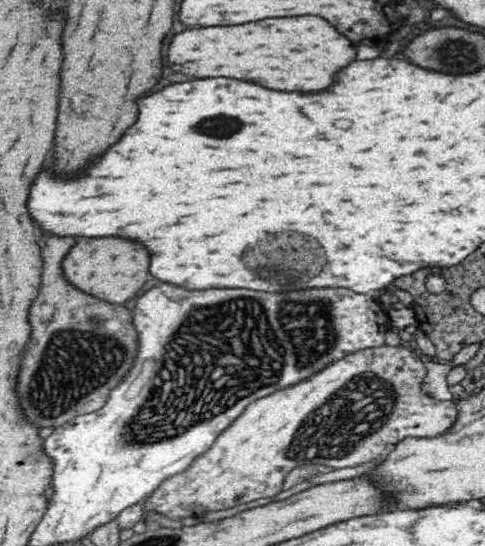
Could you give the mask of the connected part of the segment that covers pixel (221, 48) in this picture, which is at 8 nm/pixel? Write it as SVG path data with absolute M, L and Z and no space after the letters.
M318 16L304 18L268 18L244 26L210 26L180 32L172 38L168 48L168 66L172 72L192 74L194 78L238 78L256 80L266 88L282 92L312 92L324 90L332 84L334 74L356 60L356 48L348 38L336 32L326 20Z

